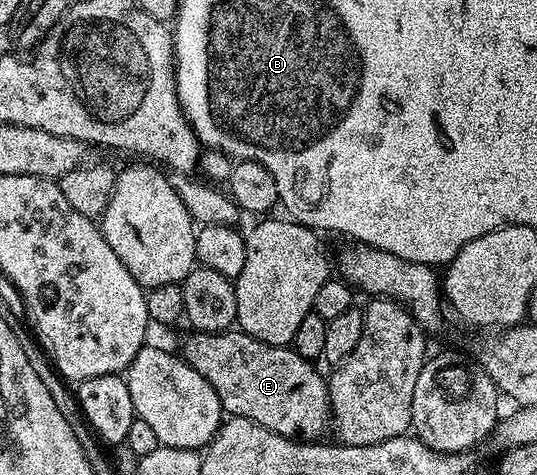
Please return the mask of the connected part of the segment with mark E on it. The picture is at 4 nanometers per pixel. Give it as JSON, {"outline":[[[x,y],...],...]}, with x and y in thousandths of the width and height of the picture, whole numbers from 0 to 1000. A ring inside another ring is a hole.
{"outline":[[[445,691],[415,695],[412,703],[358,699],[352,705],[339,720],[339,752],[397,813],[419,874],[473,884],[473,893],[488,893],[488,901],[503,901],[503,909],[518,909],[534,922],[596,926],[605,920],[603,903],[613,903],[618,869],[618,855],[611,848],[611,806],[605,789],[596,789],[581,773],[587,768],[542,726],[495,724]]]}

